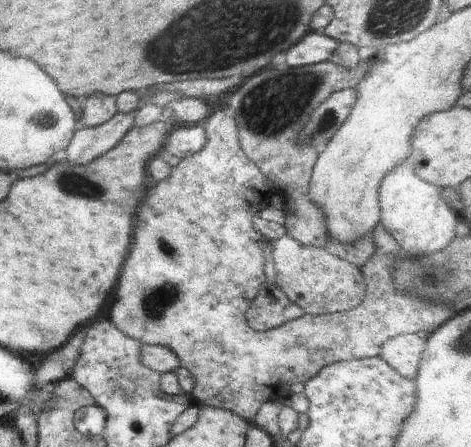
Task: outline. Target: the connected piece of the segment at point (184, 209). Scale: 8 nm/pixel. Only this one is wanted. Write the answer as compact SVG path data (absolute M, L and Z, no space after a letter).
M220 108L205 120L204 129L206 142L204 148L198 150L190 156L180 159L177 166L172 167L170 176L164 180L148 184L145 192L144 200L140 202L138 210L136 210L136 230L134 230L134 242L132 242L132 250L124 262L122 274L120 274L120 284L118 284L118 292L116 292L116 302L112 306L112 314L110 320L114 326L118 326L122 330L124 336L129 336L139 343L147 345L160 345L161 347L169 348L177 356L179 366L186 369L195 378L195 386L192 388L196 403L209 405L210 407L220 407L228 409L243 419L254 420L256 412L263 403L270 400L272 402L282 402L291 395L290 386L295 382L304 384L309 378L312 378L319 370L322 370L327 364L332 364L338 361L349 361L356 359L363 359L366 357L378 357L381 353L381 348L388 339L397 337L398 335L420 334L420 332L428 332L432 334L436 329L439 329L450 317L449 311L442 305L433 304L423 299L415 299L414 297L405 297L397 292L393 285L392 270L394 268L394 261L401 254L401 246L396 239L393 239L384 228L381 222L378 222L374 228L373 241L375 242L375 255L361 266L361 273L367 276L368 292L365 294L364 300L353 309L341 312L330 313L325 315L302 315L300 318L294 318L290 322L285 322L282 326L270 328L270 330L252 330L246 324L246 310L254 298L254 294L258 294L261 286L266 283L266 275L264 275L264 250L268 248L269 242L264 235L257 232L252 227L250 216L257 214L258 210L265 208L268 204L262 204L264 198L268 198L271 193L264 184L265 176L260 172L260 169L243 153L238 142L236 120L234 120L234 110Z

